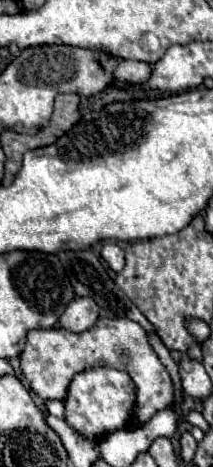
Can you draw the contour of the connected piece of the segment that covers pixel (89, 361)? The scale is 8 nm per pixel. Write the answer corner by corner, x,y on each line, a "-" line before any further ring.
100,317
98,323
84,333
66,333
66,329
62,327
34,329
28,333
26,347
20,355
22,373
26,375
30,389
42,399
60,399
60,401
66,399
66,389
74,373
80,373
82,369
90,369
100,363
116,369
126,369
130,377
134,377
138,389
134,405
134,423
146,423
156,411
166,409
174,403
172,379
166,367
160,363
158,355
152,351
146,331
126,317
116,319

